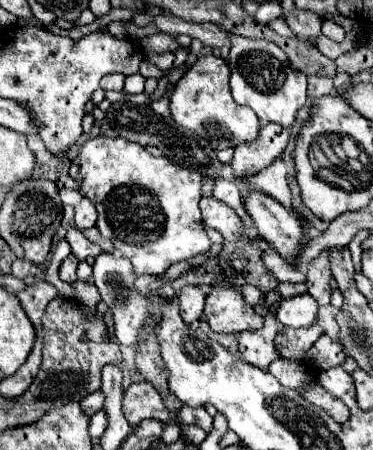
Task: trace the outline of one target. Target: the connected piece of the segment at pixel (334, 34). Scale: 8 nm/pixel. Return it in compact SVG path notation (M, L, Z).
M330 20L322 22L321 30L323 35L335 42L342 42L346 36L345 30Z

